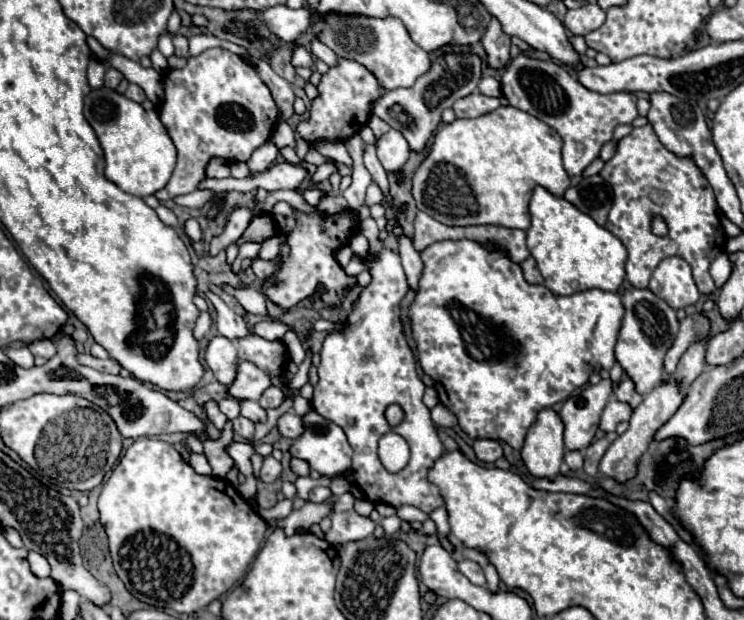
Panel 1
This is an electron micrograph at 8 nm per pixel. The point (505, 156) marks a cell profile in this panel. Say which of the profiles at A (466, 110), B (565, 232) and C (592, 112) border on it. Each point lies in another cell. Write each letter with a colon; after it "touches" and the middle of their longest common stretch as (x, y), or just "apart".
A: touches (480, 114)
B: touches (529, 201)
C: touches (551, 128)

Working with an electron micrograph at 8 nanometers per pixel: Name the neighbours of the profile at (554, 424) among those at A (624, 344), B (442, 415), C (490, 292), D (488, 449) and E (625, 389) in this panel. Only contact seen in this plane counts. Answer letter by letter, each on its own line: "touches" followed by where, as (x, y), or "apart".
A: apart
B: apart
C: touches (531, 424)
D: apart
E: apart

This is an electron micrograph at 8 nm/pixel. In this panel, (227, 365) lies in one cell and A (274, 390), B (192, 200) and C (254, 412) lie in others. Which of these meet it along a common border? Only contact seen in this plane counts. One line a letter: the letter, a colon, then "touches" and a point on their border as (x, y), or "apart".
A: apart
B: apart
C: apart

